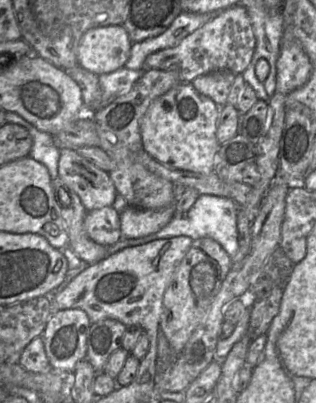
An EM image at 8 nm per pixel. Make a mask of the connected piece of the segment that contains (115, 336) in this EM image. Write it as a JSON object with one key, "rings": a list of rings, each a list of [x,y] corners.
{"rings":[[[102,319],[91,324],[87,339],[87,356],[94,370],[103,372],[110,354],[121,347],[122,337],[127,329],[115,319]]]}

